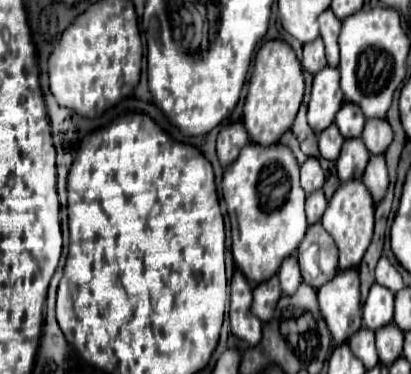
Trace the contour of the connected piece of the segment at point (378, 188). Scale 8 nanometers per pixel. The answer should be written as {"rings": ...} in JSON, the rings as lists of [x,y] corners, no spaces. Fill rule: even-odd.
{"rings":[[[382,155],[370,157],[362,181],[364,181],[368,193],[372,195],[374,203],[380,203],[386,195],[386,189],[388,189],[388,169],[386,169],[386,161]]]}

